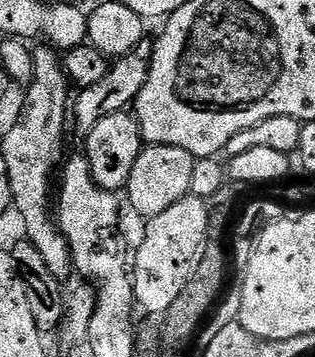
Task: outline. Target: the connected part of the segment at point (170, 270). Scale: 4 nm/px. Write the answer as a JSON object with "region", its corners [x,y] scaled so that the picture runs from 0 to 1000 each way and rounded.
{"region":[[[603,546],[562,557],[549,580],[511,591],[511,602],[463,622],[467,644],[441,675],[441,700],[422,731],[429,852],[467,877],[524,882],[549,860],[562,826],[587,815],[600,782],[638,748],[638,714],[651,714],[663,658],[663,574],[641,552]]]}

